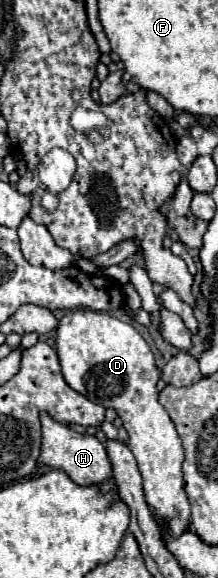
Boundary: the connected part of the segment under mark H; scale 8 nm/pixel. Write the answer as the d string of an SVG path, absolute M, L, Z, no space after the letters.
M41 413L41 455L39 463L65 471L77 485L95 485L103 483L111 477L111 463L107 459L105 447L99 443L97 437L87 433L75 433L71 427L51 419L49 413Z

